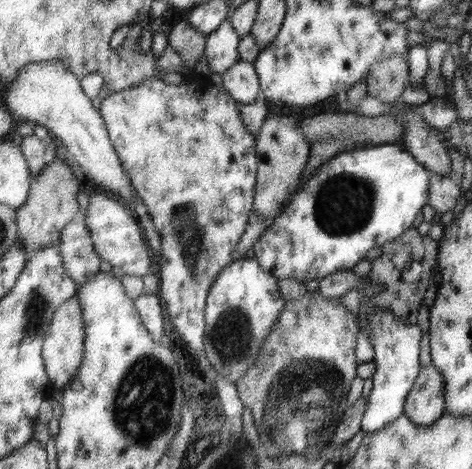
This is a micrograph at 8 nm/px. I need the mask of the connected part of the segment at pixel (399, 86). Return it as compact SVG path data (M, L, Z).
M391 56L373 63L366 78L367 94L381 102L397 103L411 81L409 61L403 56Z

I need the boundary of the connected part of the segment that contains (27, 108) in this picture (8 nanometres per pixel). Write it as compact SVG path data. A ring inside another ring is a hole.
M60 61L34 63L19 71L19 78L5 86L1 97L13 120L25 120L49 128L87 177L97 182L97 186L105 188L105 192L134 206L133 197L138 196L138 192L131 184L131 174L123 166L113 139L109 136L104 116L85 93L81 78Z

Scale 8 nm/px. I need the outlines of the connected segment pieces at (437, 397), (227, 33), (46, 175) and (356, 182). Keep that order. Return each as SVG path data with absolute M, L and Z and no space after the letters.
M433 363L424 366L409 394L405 413L417 425L431 426L446 412L446 383Z
M227 19L215 32L208 34L205 58L213 72L223 74L240 61L242 36Z
M55 157L43 172L33 177L31 193L25 207L17 209L18 236L25 245L27 260L31 259L45 247L61 244L63 229L82 215L77 196L81 192L81 182L75 176L67 159Z
M403 144L347 149L313 172L309 183L302 186L301 193L292 194L285 212L281 212L253 246L255 257L265 270L277 278L294 278L301 282L312 278L321 280L338 270L351 271L357 262L367 258L371 248L399 238L413 226L423 206L429 202L432 173Z

